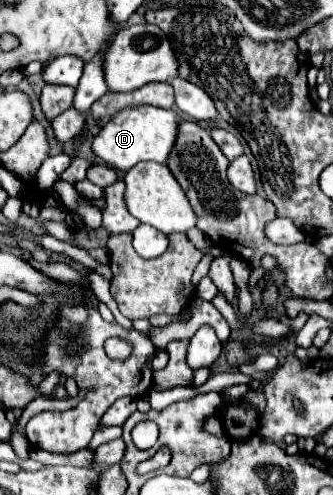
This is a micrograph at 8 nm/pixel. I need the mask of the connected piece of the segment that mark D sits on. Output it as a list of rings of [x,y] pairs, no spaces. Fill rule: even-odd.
[[[128,106],[114,114],[114,118],[94,136],[92,152],[96,158],[106,162],[114,170],[130,170],[136,162],[154,160],[166,162],[170,146],[174,146],[174,134],[178,130],[178,114],[174,110],[164,110],[156,106]]]

